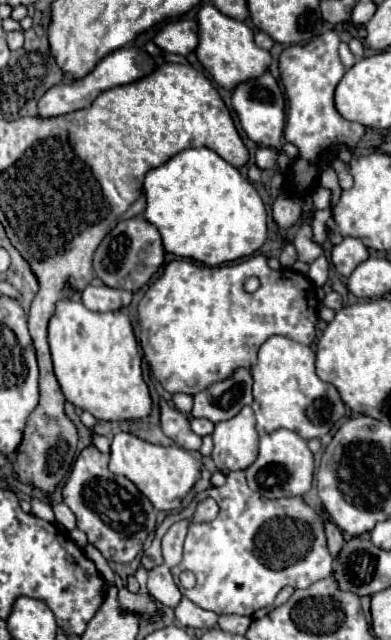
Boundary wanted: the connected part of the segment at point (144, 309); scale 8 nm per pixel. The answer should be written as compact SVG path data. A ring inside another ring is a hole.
M262 255L243 258L224 267L206 267L188 259L174 259L164 265L164 273L148 287L138 305L140 345L152 375L168 393L196 395L212 383L230 377L234 369L252 369L260 345L272 335L284 335L302 345L310 345L316 337L316 319L308 307L318 307L312 281L292 269L272 271ZM250 275L260 279L260 287L254 293L244 291L244 281Z

